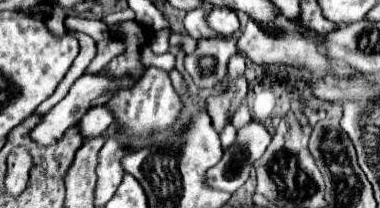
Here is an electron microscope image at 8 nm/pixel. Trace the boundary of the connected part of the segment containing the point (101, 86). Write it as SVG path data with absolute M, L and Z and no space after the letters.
M85 74L85 76L81 76L79 80L75 80L75 84L71 86L69 94L67 94L61 102L57 102L45 116L41 116L41 120L27 132L27 136L29 136L35 144L39 144L39 146L57 144L57 142L65 136L65 132L67 132L69 128L73 128L73 126L81 120L81 116L83 116L91 106L101 106L101 104L105 104L105 102L111 98L111 94L113 94L115 90L127 88L127 86L133 86L133 80L125 78L125 80L115 80L115 82L111 82L111 80L103 78L101 74Z

